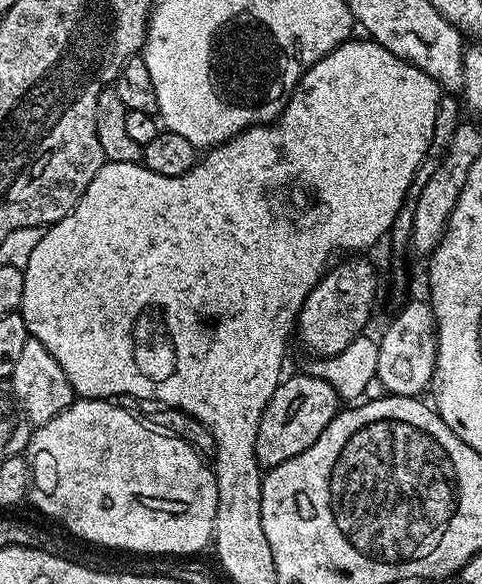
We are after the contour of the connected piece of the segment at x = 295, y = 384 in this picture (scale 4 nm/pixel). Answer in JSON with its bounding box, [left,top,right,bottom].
[256,373,340,469]

